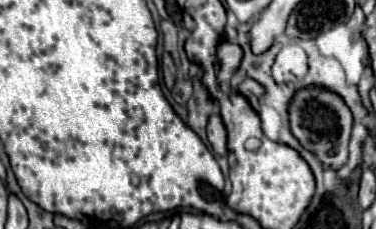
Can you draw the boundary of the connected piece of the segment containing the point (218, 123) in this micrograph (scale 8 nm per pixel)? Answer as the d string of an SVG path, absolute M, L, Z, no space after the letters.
M210 115L208 121L208 141L216 155L226 155L226 129L220 115Z

